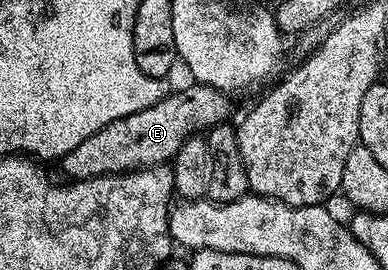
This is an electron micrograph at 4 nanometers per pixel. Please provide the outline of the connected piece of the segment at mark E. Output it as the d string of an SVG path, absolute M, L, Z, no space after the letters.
M196 85L184 91L169 92L144 110L135 111L108 123L96 133L91 134L85 141L82 141L82 144L76 146L75 149L64 153L66 156L66 171L70 171L70 173L94 173L94 171L100 171L100 169L106 169L106 167L115 167L119 173L122 173L141 167L153 166L159 161L171 160L189 135L193 135L201 129L215 126L227 118L226 111L228 107L222 97L224 95L211 85L207 86L206 89L204 93L205 103L202 101L202 89Z

